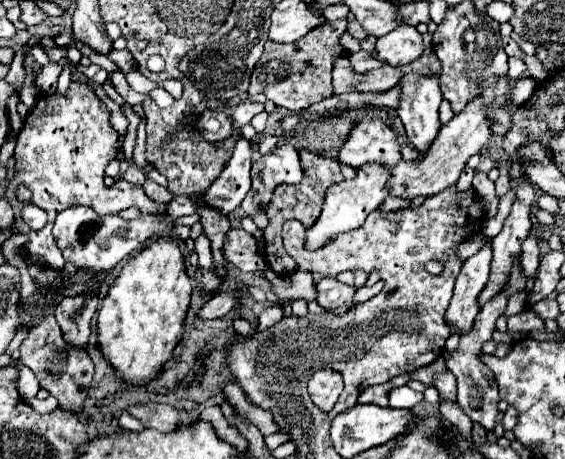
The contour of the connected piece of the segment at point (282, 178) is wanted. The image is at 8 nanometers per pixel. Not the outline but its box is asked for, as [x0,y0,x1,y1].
[242,142,302,216]

